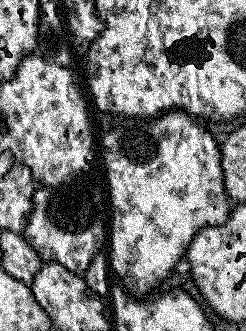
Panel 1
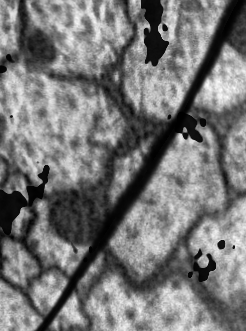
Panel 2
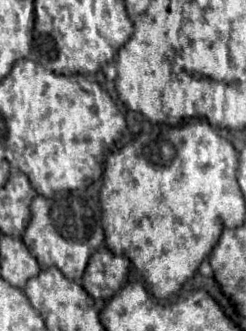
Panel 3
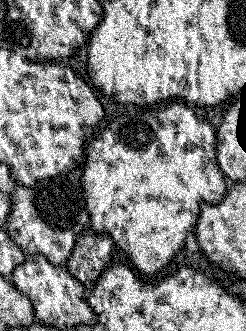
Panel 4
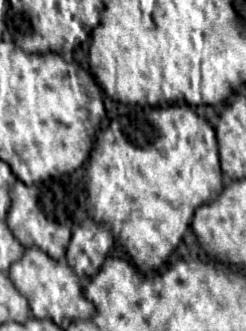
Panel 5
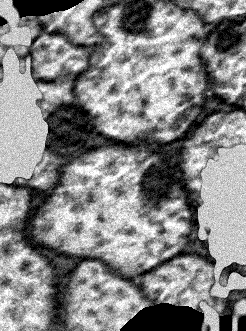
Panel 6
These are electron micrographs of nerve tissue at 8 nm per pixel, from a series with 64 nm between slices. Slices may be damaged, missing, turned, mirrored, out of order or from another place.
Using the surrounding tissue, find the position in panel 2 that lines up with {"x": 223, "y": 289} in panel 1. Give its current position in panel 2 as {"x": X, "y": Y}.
{"x": 221, "y": 280}

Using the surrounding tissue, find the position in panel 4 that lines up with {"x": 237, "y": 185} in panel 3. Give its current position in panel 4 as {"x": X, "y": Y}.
{"x": 217, "y": 162}

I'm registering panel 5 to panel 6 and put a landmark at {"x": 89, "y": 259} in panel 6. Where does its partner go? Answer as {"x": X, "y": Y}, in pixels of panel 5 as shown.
{"x": 192, "y": 218}

